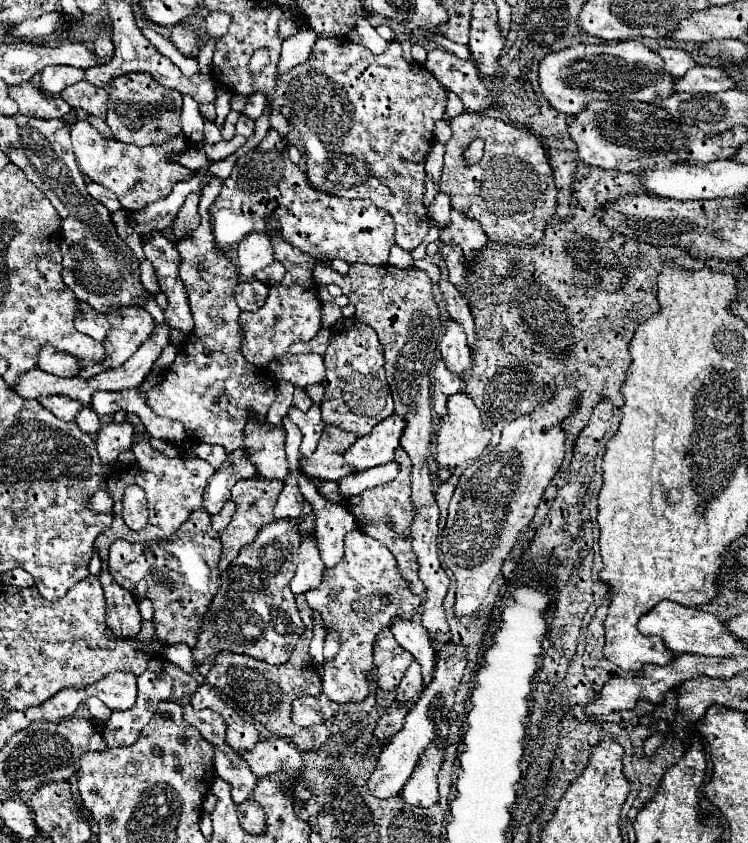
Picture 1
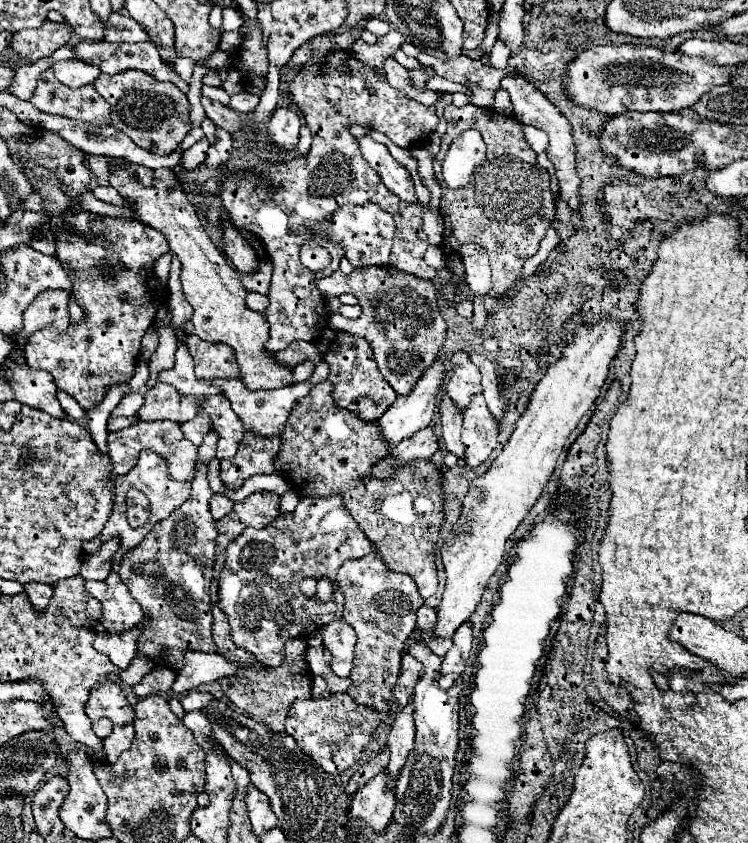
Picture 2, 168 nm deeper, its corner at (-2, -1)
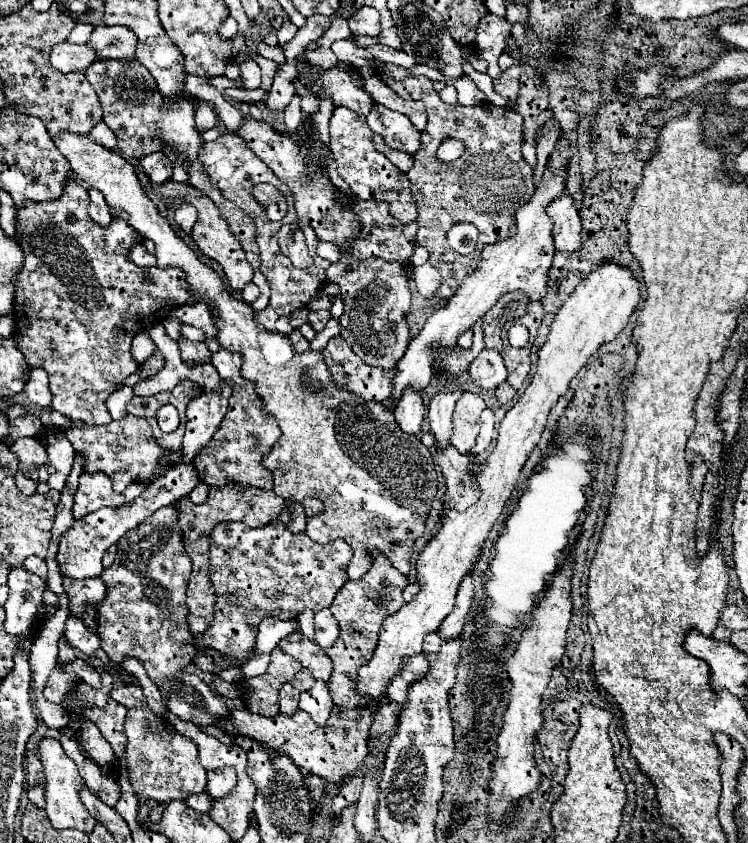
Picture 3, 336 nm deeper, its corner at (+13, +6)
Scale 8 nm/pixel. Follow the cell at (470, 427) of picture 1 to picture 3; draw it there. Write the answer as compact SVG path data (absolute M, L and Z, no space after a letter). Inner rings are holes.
M470 391L462 393L462 397L456 401L454 435L450 441L458 449L458 453L470 453L470 449L476 445L476 437L480 431L480 413L484 409L484 399Z

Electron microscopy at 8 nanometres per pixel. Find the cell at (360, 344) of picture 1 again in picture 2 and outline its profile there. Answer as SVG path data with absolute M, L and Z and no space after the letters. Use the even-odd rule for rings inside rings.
M339 332L337 338L329 344L323 360L329 364L331 370L329 382L333 384L335 404L339 404L339 408L343 410L355 412L355 416L359 416L363 422L377 422L387 412L387 408L397 400L393 388L381 376L367 340L351 336L349 332Z

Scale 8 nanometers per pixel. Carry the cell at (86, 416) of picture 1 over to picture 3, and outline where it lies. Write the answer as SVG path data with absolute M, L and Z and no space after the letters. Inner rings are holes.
M32 367L30 371L30 379L28 379L28 385L24 387L24 393L26 397L30 399L30 403L38 405L38 407L50 407L52 403L52 393L48 389L48 375L44 369L40 367Z

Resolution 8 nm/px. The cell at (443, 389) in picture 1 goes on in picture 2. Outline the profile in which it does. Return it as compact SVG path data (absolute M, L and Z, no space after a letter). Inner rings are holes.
M447 394L441 396L439 402L439 412L441 412L441 426L443 426L443 442L449 452L455 456L463 456L463 444L461 444L461 412L455 412L455 404L447 400Z

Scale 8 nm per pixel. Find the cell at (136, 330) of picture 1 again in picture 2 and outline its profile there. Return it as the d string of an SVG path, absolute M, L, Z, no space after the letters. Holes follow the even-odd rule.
M103 218L91 226L93 234L105 234L109 244L87 242L75 234L67 234L65 228L57 232L57 258L71 268L73 294L77 302L87 312L87 322L81 326L69 326L67 332L57 334L51 328L37 330L27 346L23 348L27 364L31 368L47 370L59 390L71 394L83 410L99 404L105 392L117 382L129 382L137 364L137 354L141 348L141 338L155 320L159 306L167 304L162 292L151 292L149 280L144 272L153 272L153 262L169 252L167 238L163 234L139 220L125 218ZM99 260L109 260L113 264L113 276L101 276L93 268Z

